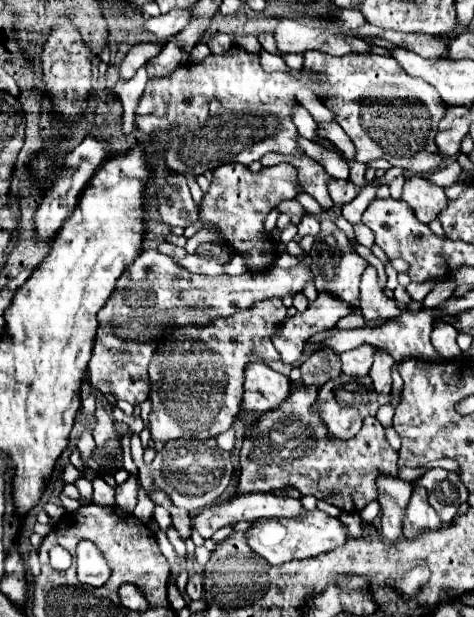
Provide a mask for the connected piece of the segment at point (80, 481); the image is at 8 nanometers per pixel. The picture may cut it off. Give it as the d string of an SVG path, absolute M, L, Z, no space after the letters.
M81 476L76 480L75 485L77 486L82 497L88 500L89 503L94 503L92 499L93 487L88 479Z

